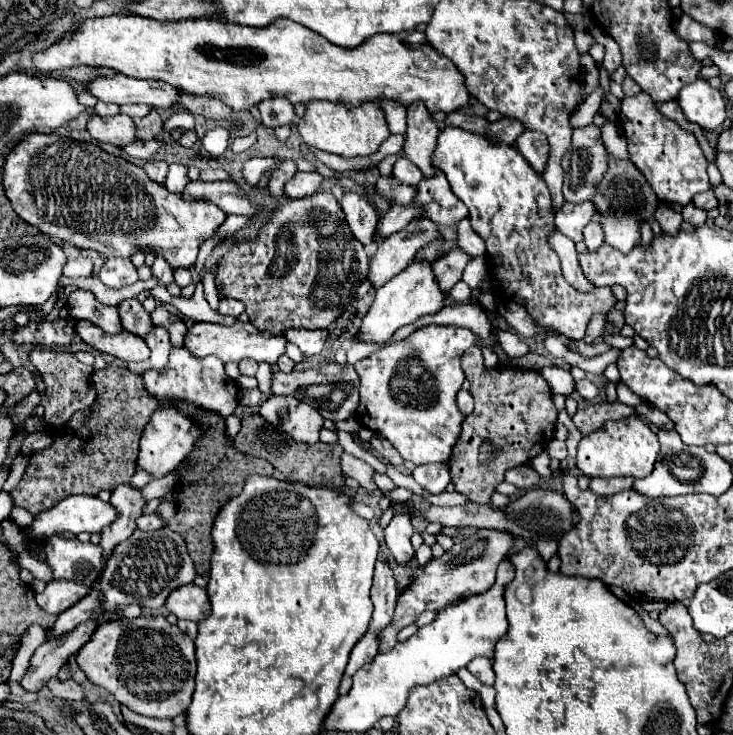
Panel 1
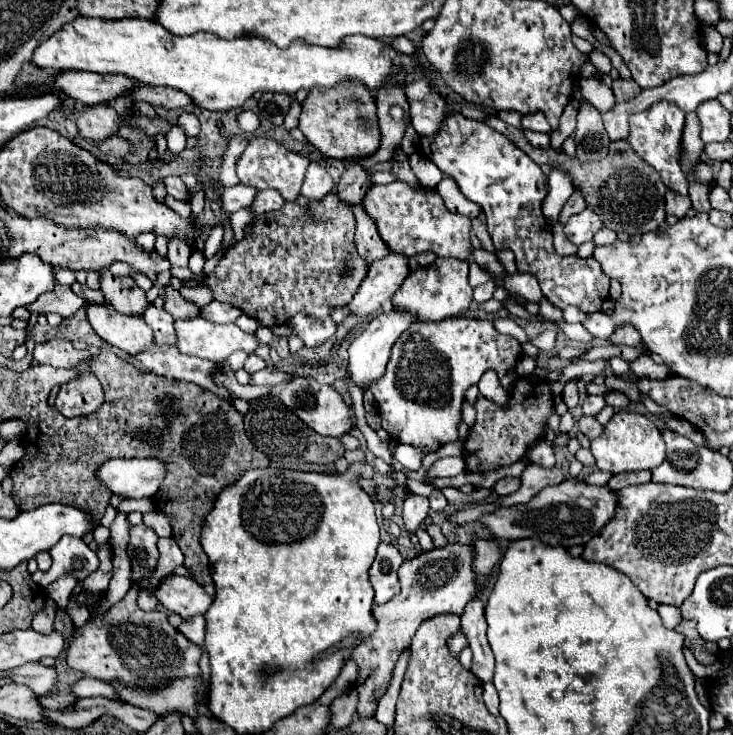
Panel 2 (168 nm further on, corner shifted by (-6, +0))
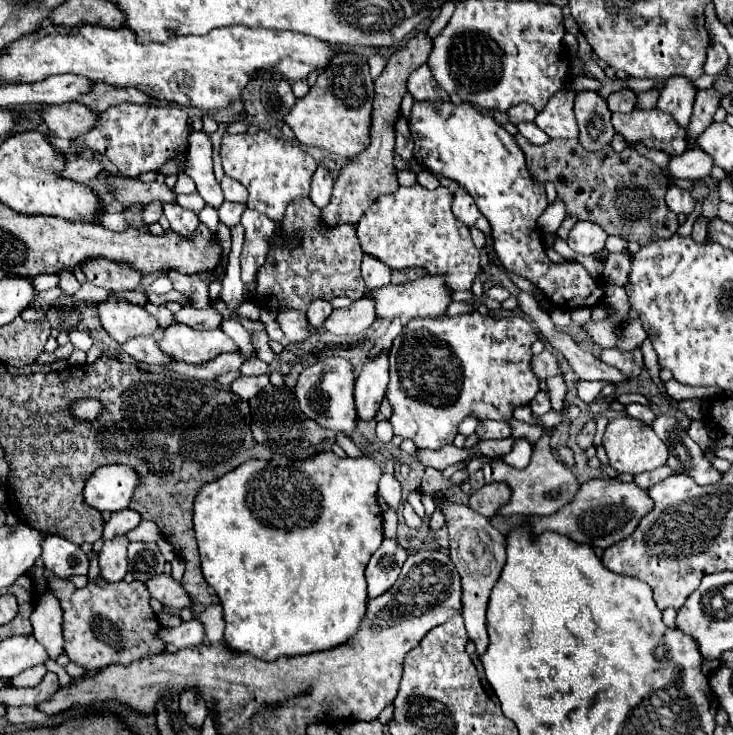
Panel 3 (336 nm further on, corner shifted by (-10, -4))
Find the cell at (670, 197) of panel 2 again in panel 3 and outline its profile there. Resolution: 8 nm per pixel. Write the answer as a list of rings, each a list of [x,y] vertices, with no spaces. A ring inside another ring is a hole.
[[[675,184],[669,186],[667,196],[665,196],[665,202],[667,202],[667,206],[669,206],[675,214],[691,214],[691,210],[693,210],[693,206],[695,206],[695,200],[693,200],[691,192],[681,190],[681,188],[675,186]]]

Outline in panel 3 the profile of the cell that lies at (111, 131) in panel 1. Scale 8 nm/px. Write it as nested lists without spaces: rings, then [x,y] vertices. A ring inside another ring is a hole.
[[[83,104],[45,106],[41,118],[43,118],[43,122],[47,124],[47,128],[53,136],[69,138],[69,140],[75,140],[75,138],[83,136],[97,122],[97,114],[91,112]]]

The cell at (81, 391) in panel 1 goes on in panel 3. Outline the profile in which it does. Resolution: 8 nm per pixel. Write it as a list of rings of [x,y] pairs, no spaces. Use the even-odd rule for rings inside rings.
[[[79,400],[71,406],[71,412],[77,416],[77,418],[85,418],[85,420],[93,420],[99,416],[101,412],[101,402],[99,400]]]

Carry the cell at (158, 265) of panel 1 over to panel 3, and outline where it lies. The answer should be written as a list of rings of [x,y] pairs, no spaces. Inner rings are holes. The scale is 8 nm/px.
[[[171,202],[171,204],[163,204],[163,210],[165,210],[165,216],[171,224],[171,230],[175,230],[177,234],[193,234],[195,228],[199,226],[199,218],[195,212],[191,210],[185,210],[181,208],[177,202]]]

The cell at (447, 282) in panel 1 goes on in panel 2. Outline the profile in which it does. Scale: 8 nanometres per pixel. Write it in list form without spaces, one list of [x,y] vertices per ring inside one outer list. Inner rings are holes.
[[[437,258],[433,264],[417,268],[411,272],[403,286],[393,296],[393,306],[413,312],[419,320],[443,320],[449,316],[461,316],[469,304],[473,302],[473,290],[469,286],[469,264],[467,260],[451,260],[451,258]]]

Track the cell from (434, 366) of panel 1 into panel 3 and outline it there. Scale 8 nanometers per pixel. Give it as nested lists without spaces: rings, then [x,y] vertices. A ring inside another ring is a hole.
[[[469,312],[469,314],[459,314],[453,318],[441,316],[435,320],[411,320],[411,324],[403,326],[403,332],[393,340],[393,346],[389,350],[389,386],[387,386],[387,400],[393,408],[393,414],[389,418],[391,426],[393,426],[393,434],[401,436],[401,438],[411,438],[417,448],[427,448],[427,450],[439,450],[445,444],[451,444],[453,438],[457,436],[457,426],[459,422],[463,422],[467,416],[475,416],[477,420],[501,420],[501,422],[509,422],[513,416],[513,410],[517,406],[529,404],[535,394],[541,390],[539,388],[539,378],[533,374],[531,370],[531,344],[537,340],[537,332],[533,328],[533,324],[523,318],[523,316],[511,316],[511,318],[491,318],[491,316],[481,316],[479,312]]]

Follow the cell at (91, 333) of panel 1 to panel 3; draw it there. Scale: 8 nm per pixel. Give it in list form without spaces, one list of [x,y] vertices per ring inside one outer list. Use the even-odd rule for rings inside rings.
[[[109,296],[109,300],[99,302],[97,310],[101,326],[119,344],[135,336],[153,336],[159,328],[155,316],[151,316],[143,306],[131,304],[119,296]]]

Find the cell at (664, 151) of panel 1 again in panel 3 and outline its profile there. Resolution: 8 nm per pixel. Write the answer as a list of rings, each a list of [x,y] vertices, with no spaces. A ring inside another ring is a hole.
[[[671,76],[671,80],[665,80],[663,84],[657,108],[669,112],[679,126],[687,126],[693,114],[695,94],[697,88],[691,80],[683,80],[683,76]]]

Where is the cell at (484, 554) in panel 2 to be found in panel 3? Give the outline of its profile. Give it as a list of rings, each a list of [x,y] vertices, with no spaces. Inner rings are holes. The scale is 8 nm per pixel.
[[[443,494],[435,496],[433,502],[435,502],[437,510],[441,510],[445,516],[445,524],[447,524],[447,532],[449,532],[449,556],[461,576],[461,590],[463,590],[463,596],[461,596],[463,612],[461,614],[465,618],[469,638],[475,640],[477,654],[481,656],[487,650],[485,612],[487,612],[489,594],[505,566],[505,536],[499,530],[495,530],[485,516],[473,512],[469,506],[449,502]]]

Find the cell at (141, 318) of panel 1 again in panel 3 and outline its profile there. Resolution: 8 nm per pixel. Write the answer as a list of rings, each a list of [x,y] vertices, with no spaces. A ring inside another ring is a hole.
[[[89,260],[89,264],[83,264],[81,272],[87,282],[109,292],[137,290],[141,284],[141,272],[135,272],[135,268],[127,268],[125,264],[115,264],[115,260]]]

